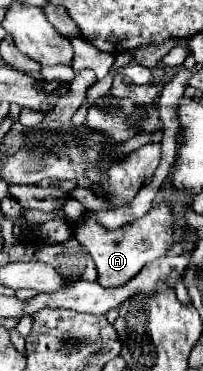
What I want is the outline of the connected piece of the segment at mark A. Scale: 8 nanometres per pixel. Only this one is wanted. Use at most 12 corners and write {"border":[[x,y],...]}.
{"border":[[169,207],[117,231],[83,215],[73,235],[103,287],[129,283],[173,245]]}

